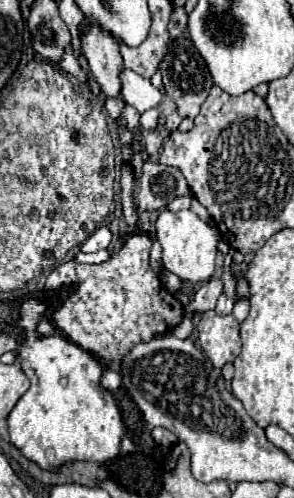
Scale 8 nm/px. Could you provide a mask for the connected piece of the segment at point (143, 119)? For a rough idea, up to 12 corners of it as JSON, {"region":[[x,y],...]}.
{"region":[[156,108],[140,116],[142,130],[154,130],[158,126],[160,112]]}

